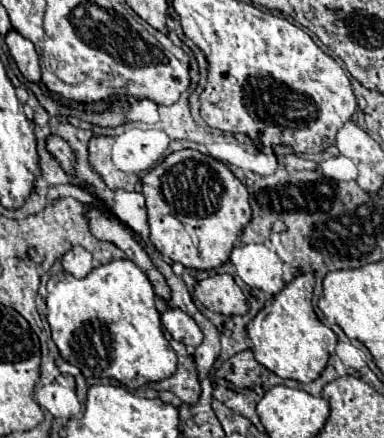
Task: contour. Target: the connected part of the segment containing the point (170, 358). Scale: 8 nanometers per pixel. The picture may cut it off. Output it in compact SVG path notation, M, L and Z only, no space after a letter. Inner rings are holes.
M126 258L100 264L84 278L74 278L68 272L54 274L48 280L46 318L52 328L52 340L56 342L60 356L72 366L80 368L84 378L116 378L128 388L140 388L144 384L172 376L176 370L176 354L164 338L154 298L154 288L148 276L132 260Z

